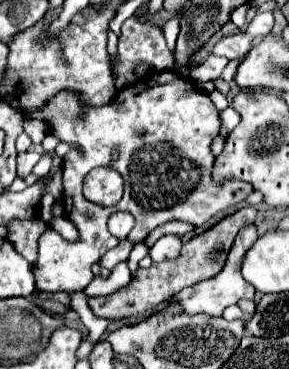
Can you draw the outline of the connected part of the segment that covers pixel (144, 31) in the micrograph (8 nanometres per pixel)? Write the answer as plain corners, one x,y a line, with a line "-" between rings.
128,18
122,24
118,54
120,54
120,64
116,68
116,88
124,88
132,84
136,80
132,76
132,70
142,62
154,66
156,70
174,68
174,58
166,48
162,30
158,30
150,22

